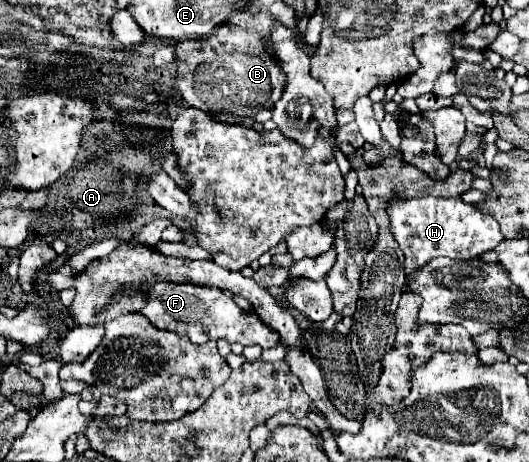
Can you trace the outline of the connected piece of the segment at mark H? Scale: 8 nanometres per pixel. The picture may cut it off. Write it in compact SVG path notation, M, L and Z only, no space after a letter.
M420 197L420 199L396 199L388 205L392 233L406 257L406 275L426 265L434 257L450 257L468 261L478 257L482 251L494 249L502 241L500 227L494 217L480 213L474 205L464 203L460 197Z

